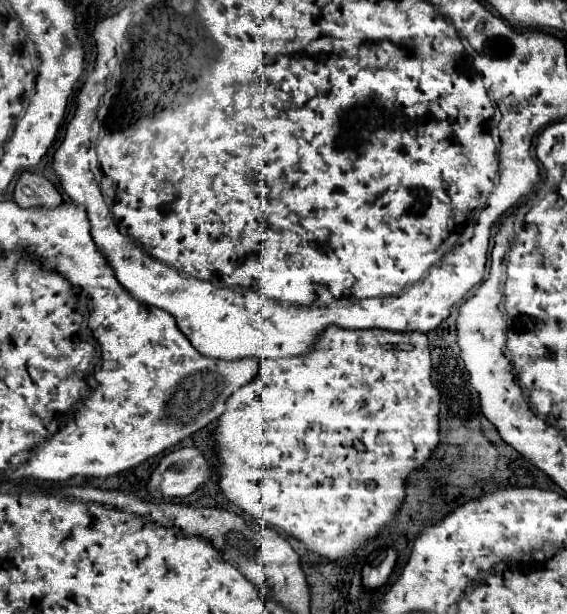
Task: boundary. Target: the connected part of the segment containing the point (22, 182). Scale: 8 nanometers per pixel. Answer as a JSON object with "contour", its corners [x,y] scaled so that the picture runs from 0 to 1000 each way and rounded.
{"contour":[[[41,282],[26,301],[26,331],[41,340],[48,337],[79,337],[93,340],[111,331],[104,311],[90,295],[62,282]]]}

